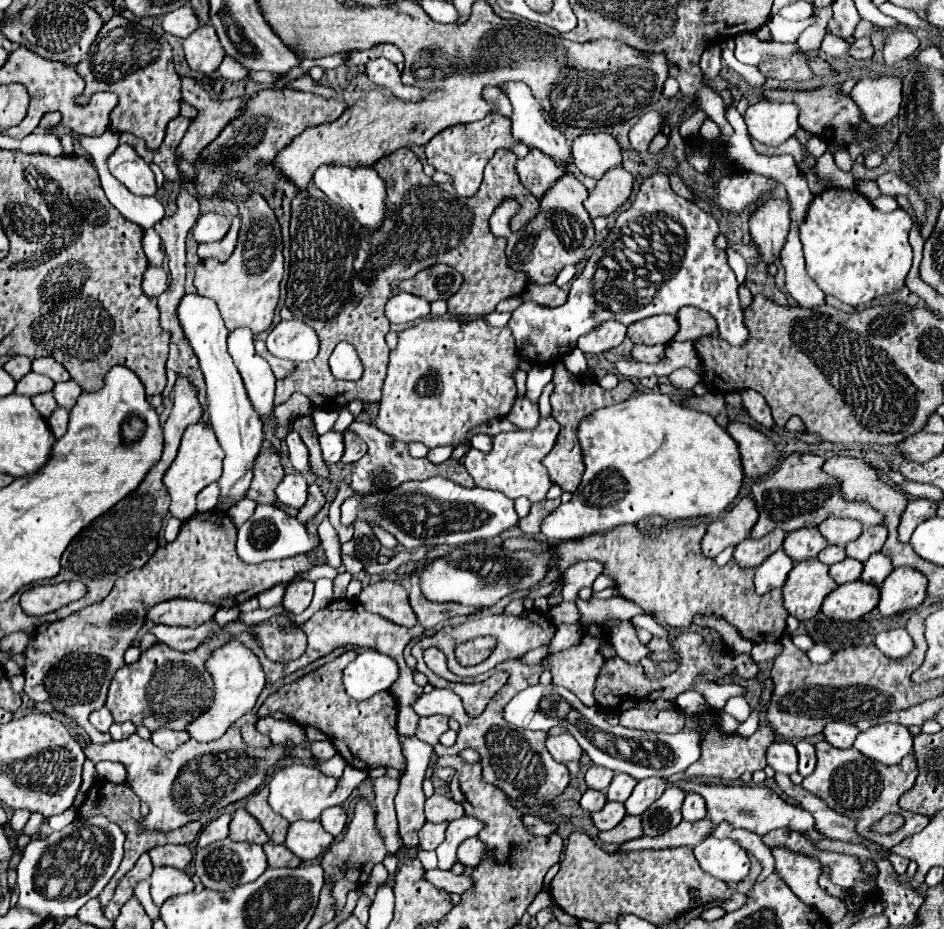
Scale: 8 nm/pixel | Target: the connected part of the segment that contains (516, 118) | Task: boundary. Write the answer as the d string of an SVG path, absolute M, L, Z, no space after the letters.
M507 83L505 93L513 103L513 137L529 149L539 149L553 157L553 161L565 167L565 173L571 173L571 147L565 137L543 119L541 105L537 105L531 91L523 83Z

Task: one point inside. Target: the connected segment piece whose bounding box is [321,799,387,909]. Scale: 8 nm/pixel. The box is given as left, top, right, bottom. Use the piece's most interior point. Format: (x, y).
(349, 862)

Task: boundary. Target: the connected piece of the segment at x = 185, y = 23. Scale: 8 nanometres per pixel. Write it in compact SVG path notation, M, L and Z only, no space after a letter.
M183 5L167 15L163 15L163 29L175 37L189 37L199 27L199 19L189 5Z

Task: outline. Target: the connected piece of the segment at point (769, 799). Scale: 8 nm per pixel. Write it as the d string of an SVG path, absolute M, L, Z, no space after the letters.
M693 779L675 781L675 783L669 783L669 785L675 785L675 787L683 789L685 793L699 793L707 803L707 815L715 825L719 825L721 821L729 821L733 827L741 827L741 829L753 831L757 835L765 835L765 833L769 833L773 829L779 829L779 827L791 827L791 829L797 829L799 833L807 833L815 841L823 839L823 835L817 833L815 827L813 827L811 813L807 813L805 809L801 809L797 805L791 805L791 803L783 801L781 797L777 797L767 787L755 787L755 785L753 787L749 787L749 785L705 785L705 783L693 781Z

